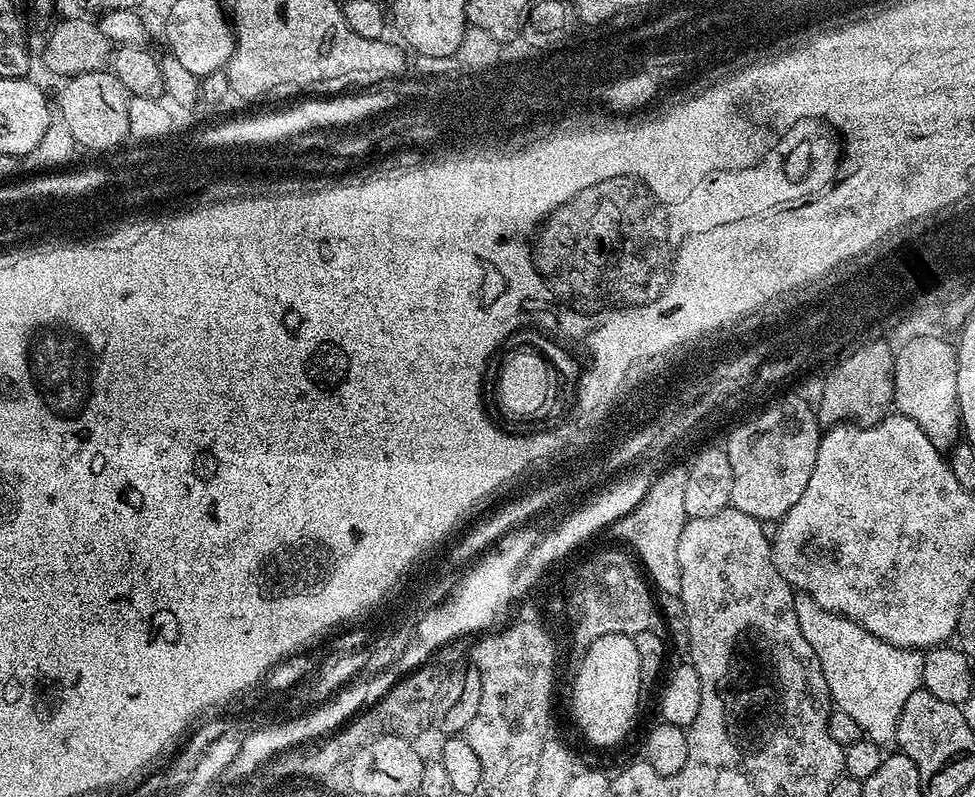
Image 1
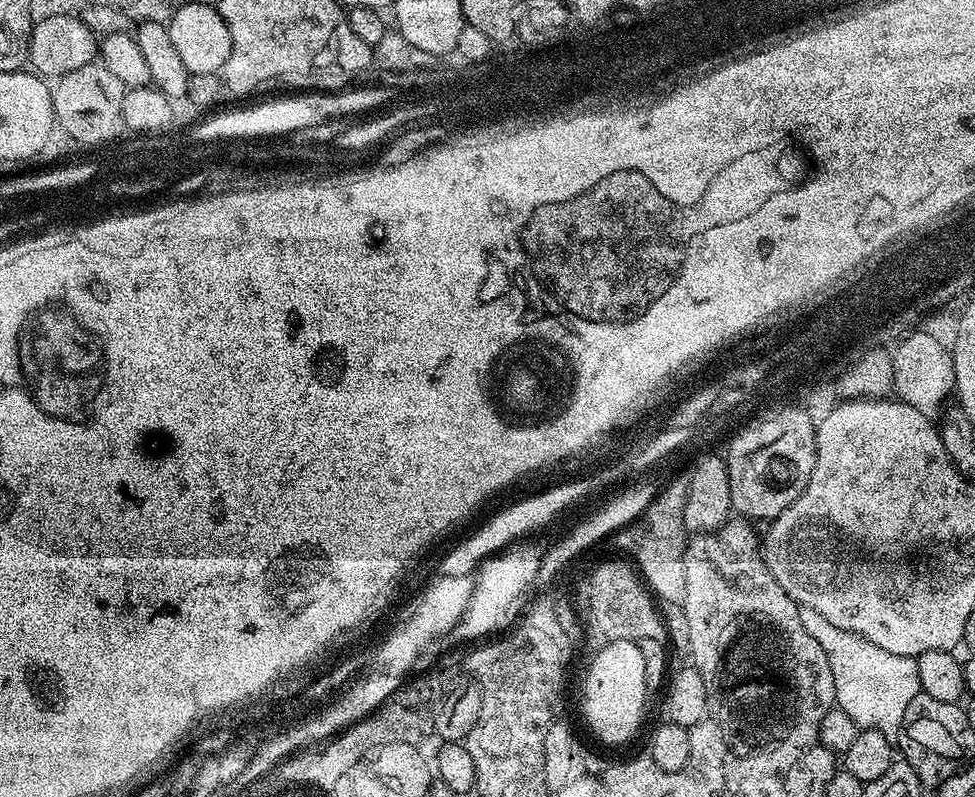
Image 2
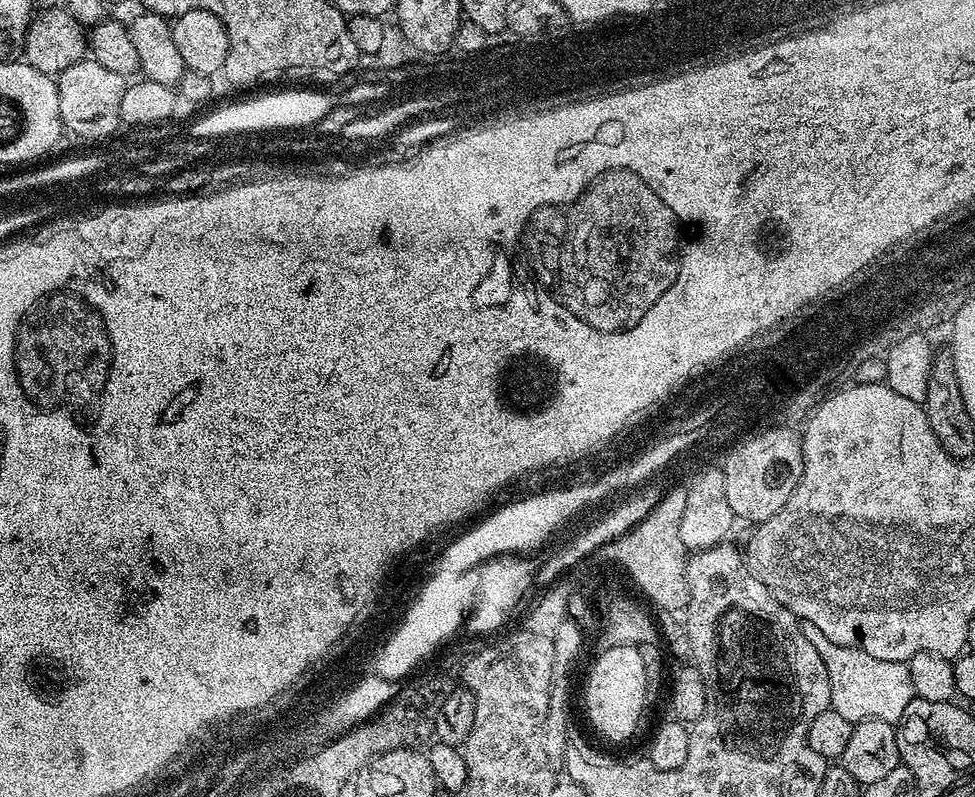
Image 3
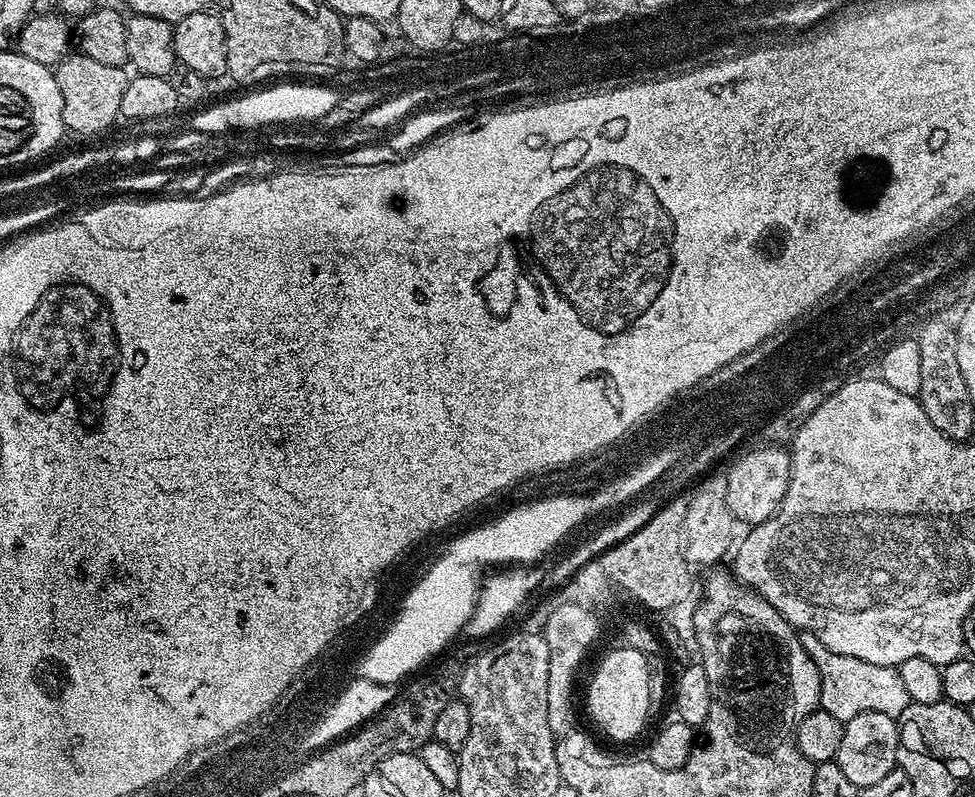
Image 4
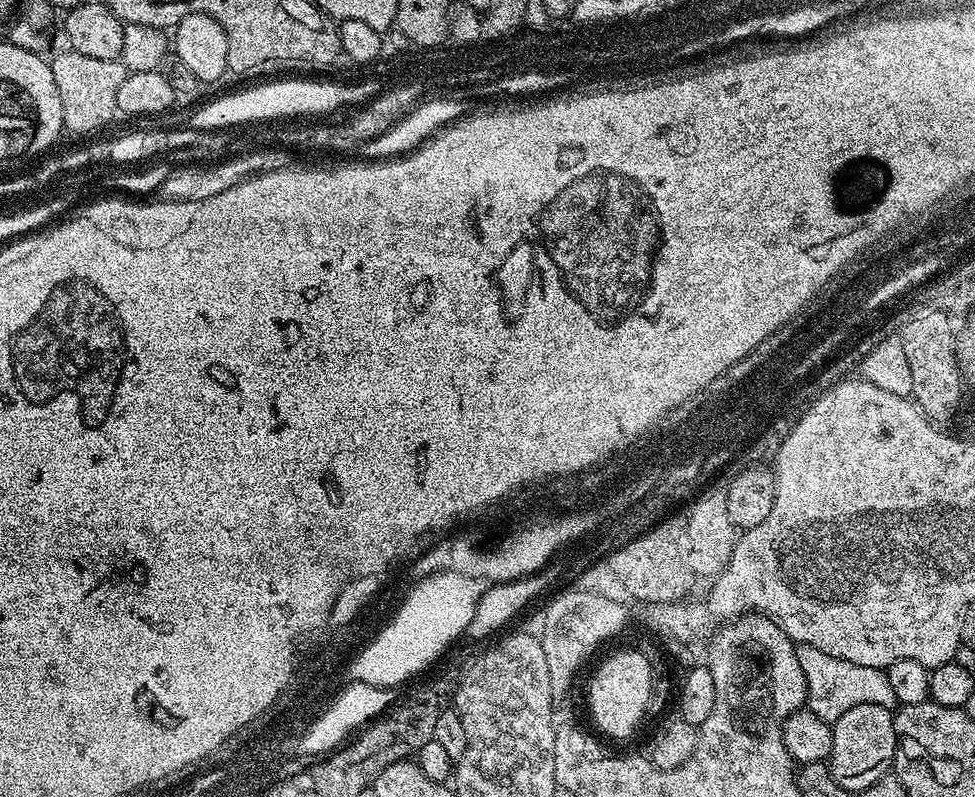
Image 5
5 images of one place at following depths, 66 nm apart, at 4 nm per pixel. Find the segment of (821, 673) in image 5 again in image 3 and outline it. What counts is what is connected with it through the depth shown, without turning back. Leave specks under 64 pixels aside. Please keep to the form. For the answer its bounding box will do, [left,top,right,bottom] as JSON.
[804,624,916,725]

